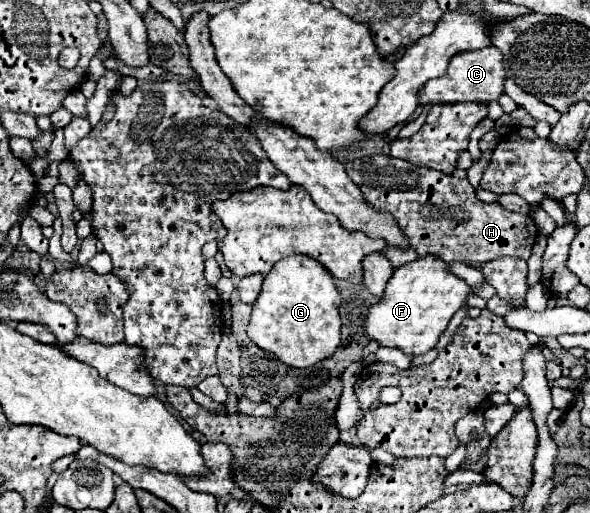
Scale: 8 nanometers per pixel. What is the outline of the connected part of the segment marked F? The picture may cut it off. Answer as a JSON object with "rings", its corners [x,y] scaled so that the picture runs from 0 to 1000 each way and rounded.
{"rings":[[[737,497],[707,501],[703,509],[669,524],[653,559],[653,575],[625,602],[619,645],[629,661],[642,665],[642,673],[676,676],[693,692],[714,692],[741,673],[761,622],[788,595],[795,571],[798,556],[768,536],[751,505]]]}

